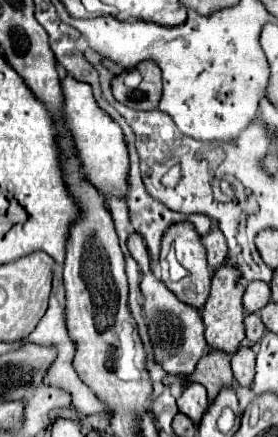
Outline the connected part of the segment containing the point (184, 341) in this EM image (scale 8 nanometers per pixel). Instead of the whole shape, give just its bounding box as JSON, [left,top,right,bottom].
[127,233,207,375]

